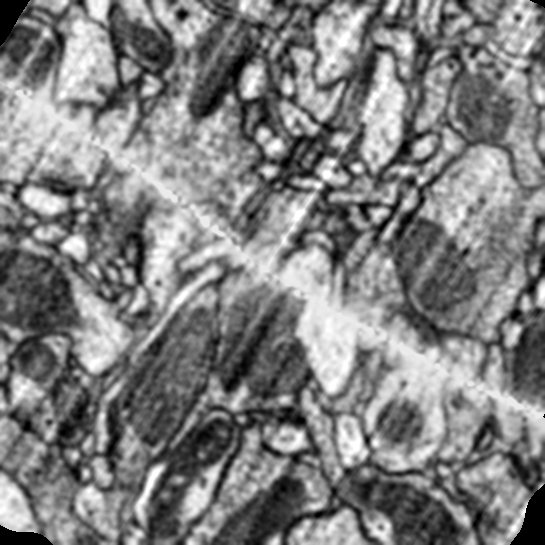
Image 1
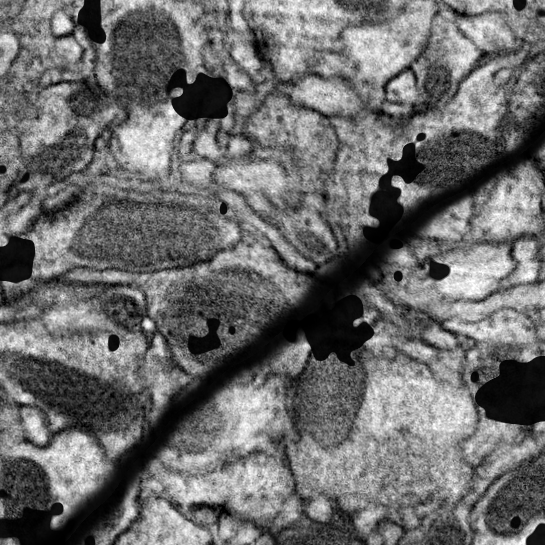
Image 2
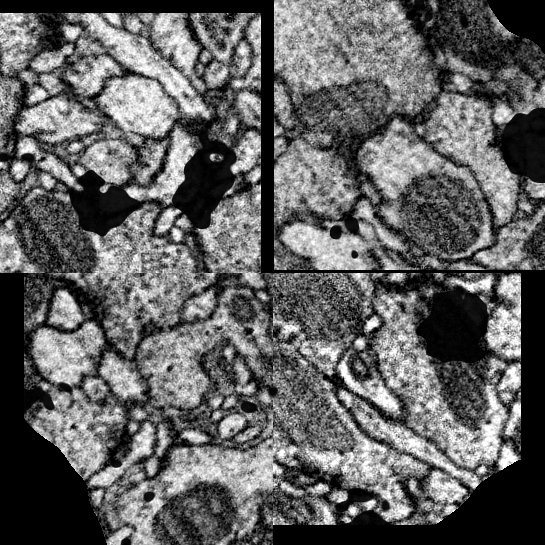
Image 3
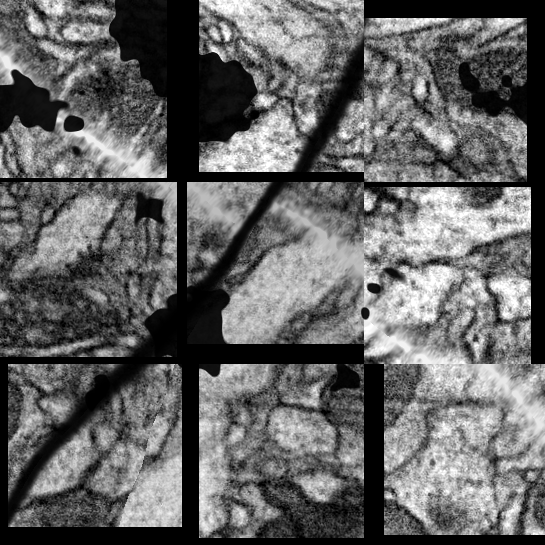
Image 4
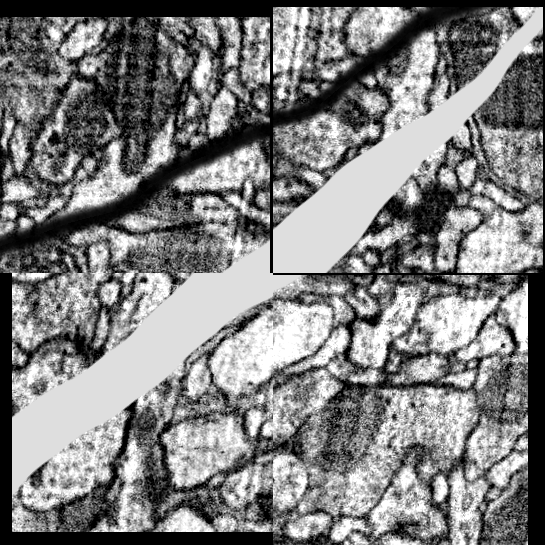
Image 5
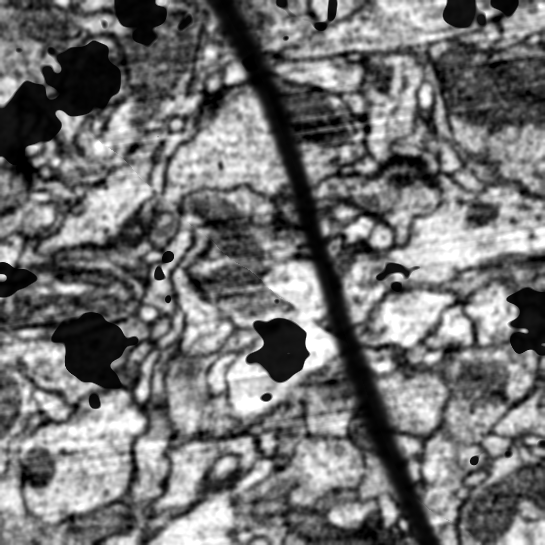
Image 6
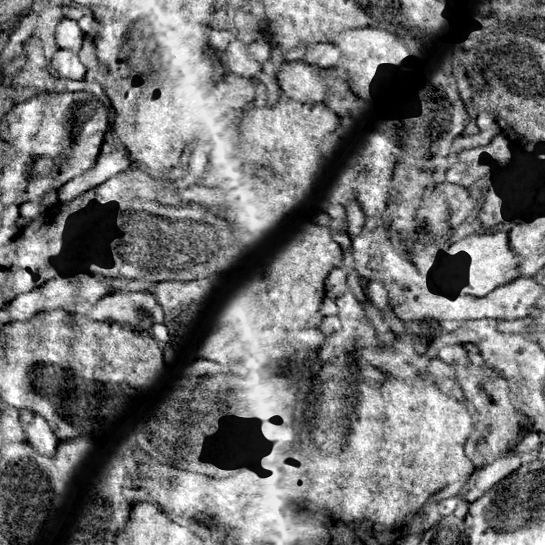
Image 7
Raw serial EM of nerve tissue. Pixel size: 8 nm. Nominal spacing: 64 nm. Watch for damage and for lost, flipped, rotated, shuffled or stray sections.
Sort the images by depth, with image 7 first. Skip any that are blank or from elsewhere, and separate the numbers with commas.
7, 3, 2, 1, 5, 6, 4

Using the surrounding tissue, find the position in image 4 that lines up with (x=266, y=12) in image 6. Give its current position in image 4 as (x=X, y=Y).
(x=330, y=27)

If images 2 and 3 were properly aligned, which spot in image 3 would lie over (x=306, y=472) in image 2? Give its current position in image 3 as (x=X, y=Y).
(x=415, y=95)

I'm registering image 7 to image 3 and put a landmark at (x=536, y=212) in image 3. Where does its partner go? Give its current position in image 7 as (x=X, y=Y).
(x=127, y=498)

